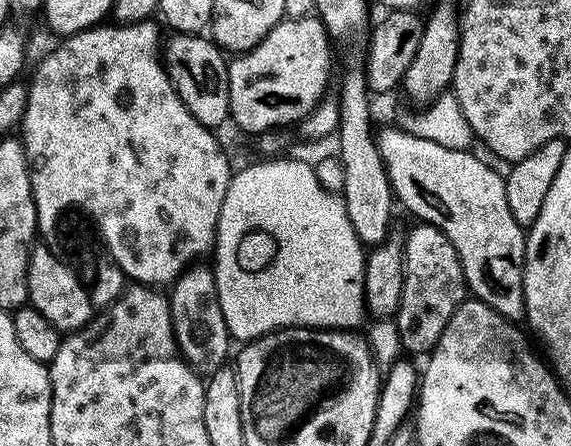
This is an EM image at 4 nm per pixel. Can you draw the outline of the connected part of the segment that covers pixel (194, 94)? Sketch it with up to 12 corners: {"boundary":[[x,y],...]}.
{"boundary":[[173,34],[163,63],[183,106],[217,130],[229,66],[205,34]]}

